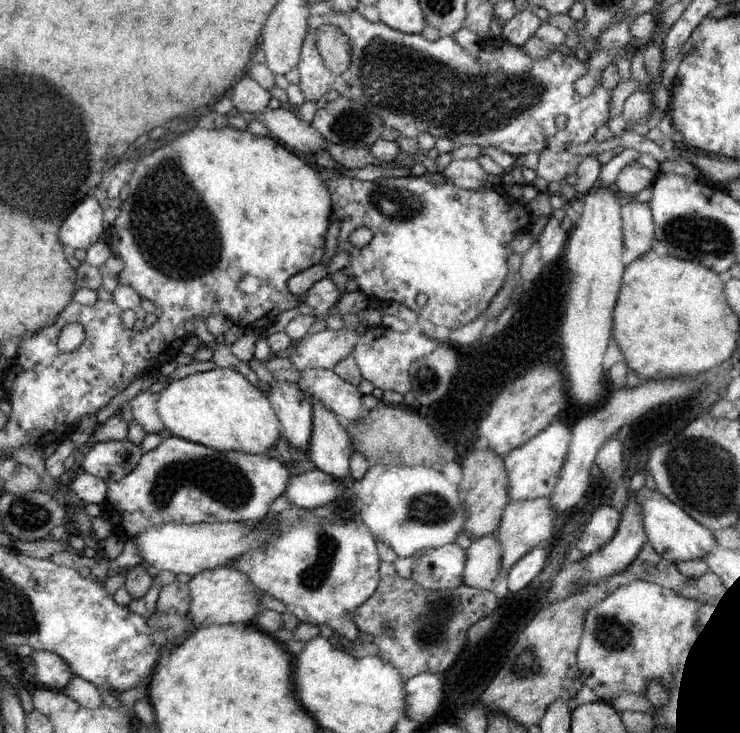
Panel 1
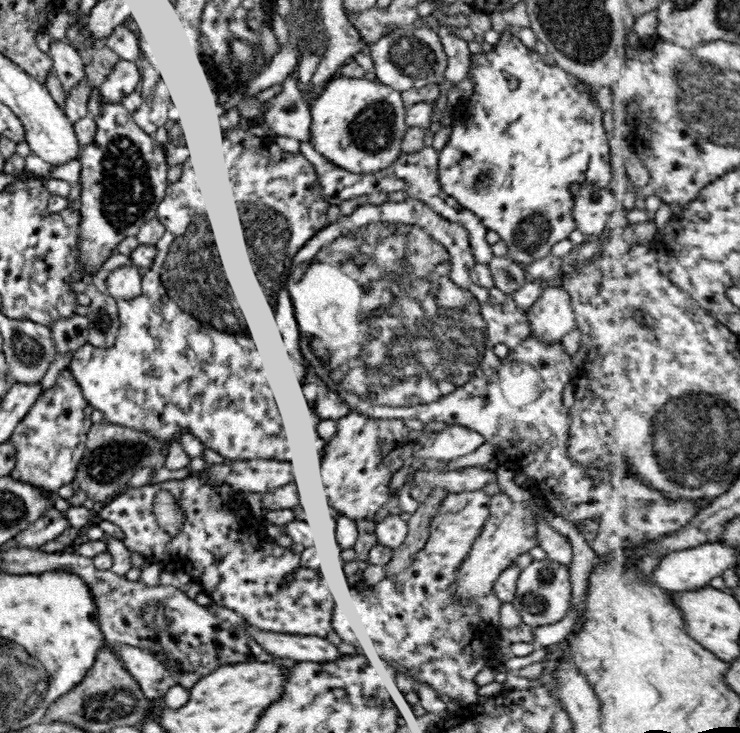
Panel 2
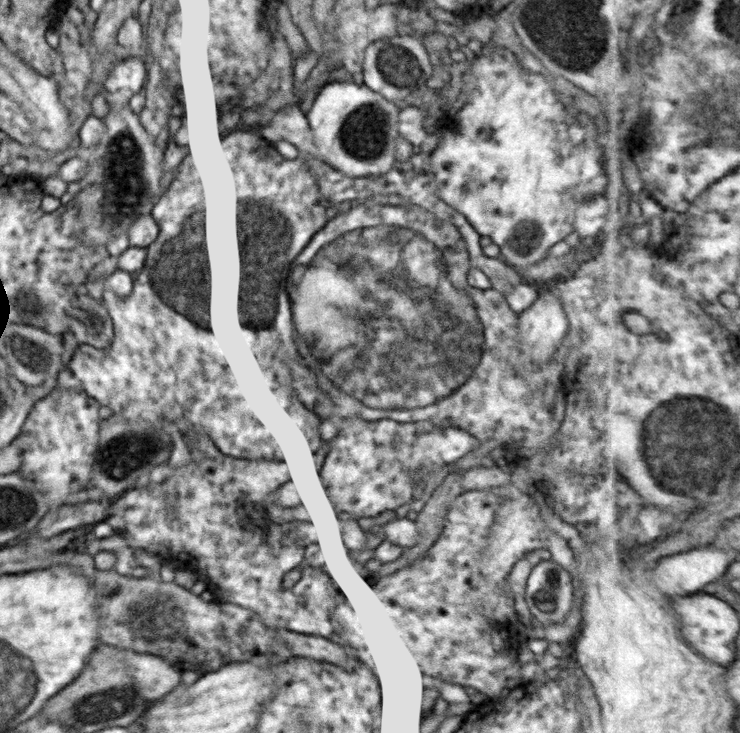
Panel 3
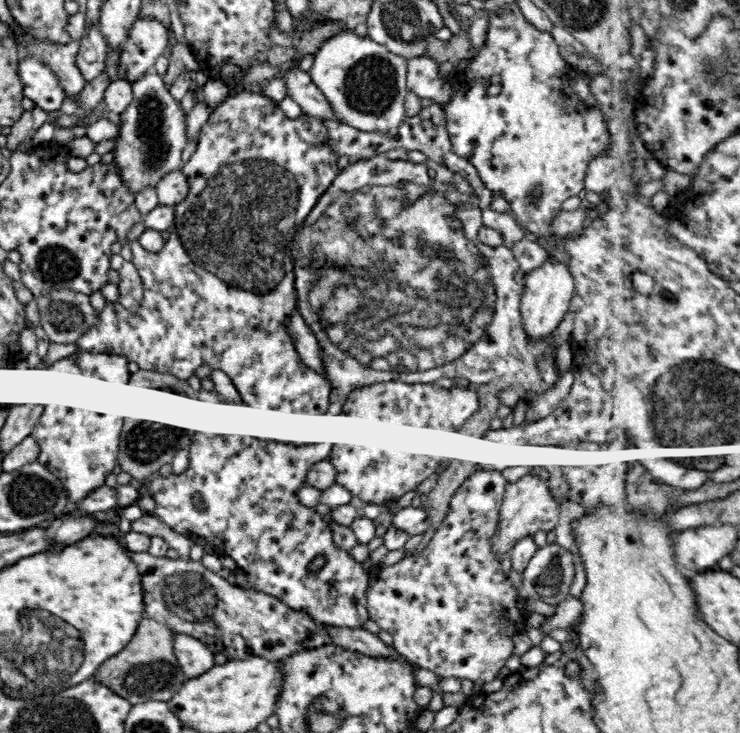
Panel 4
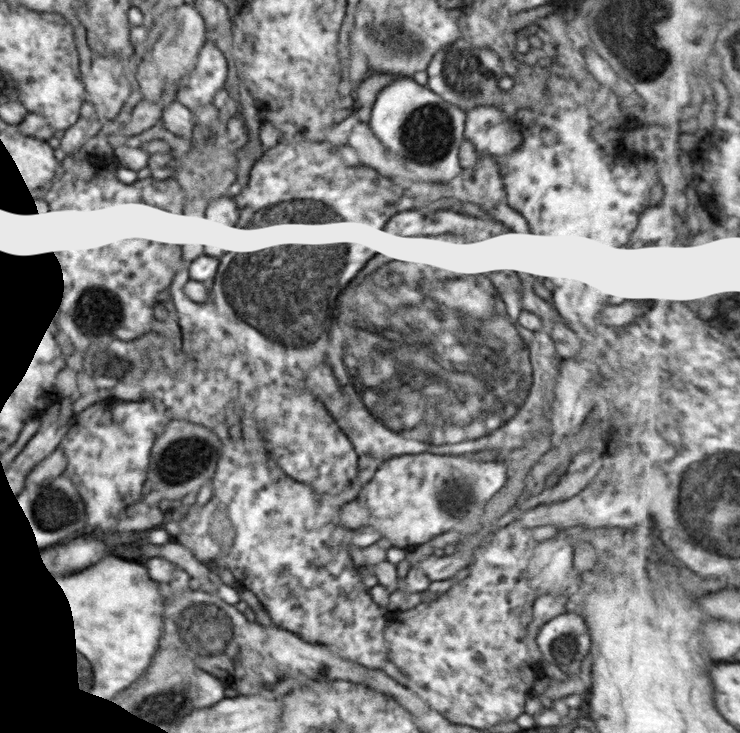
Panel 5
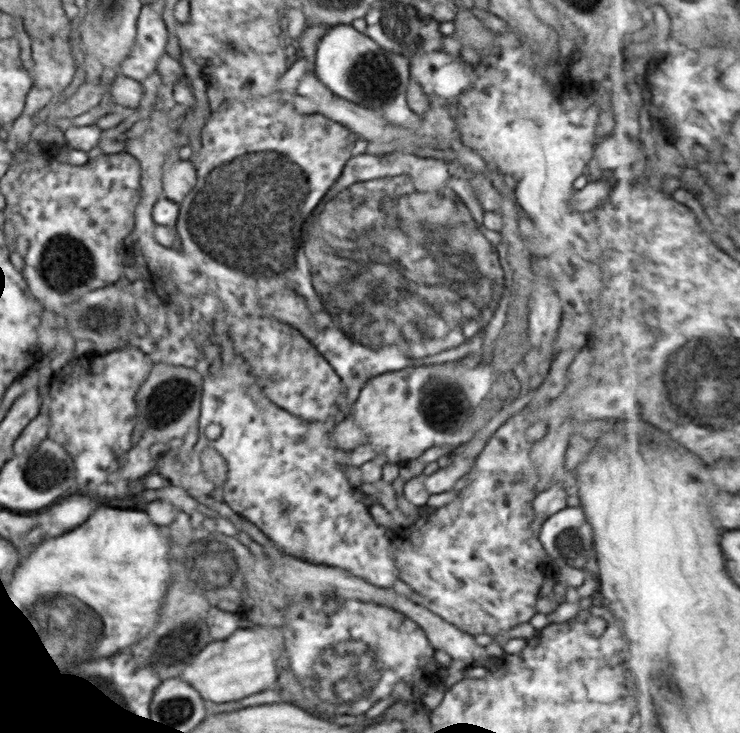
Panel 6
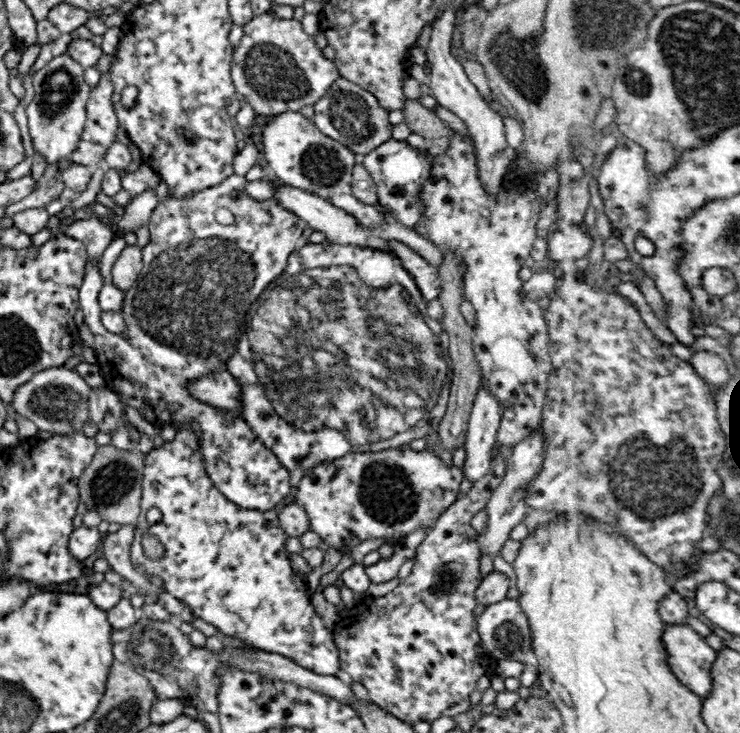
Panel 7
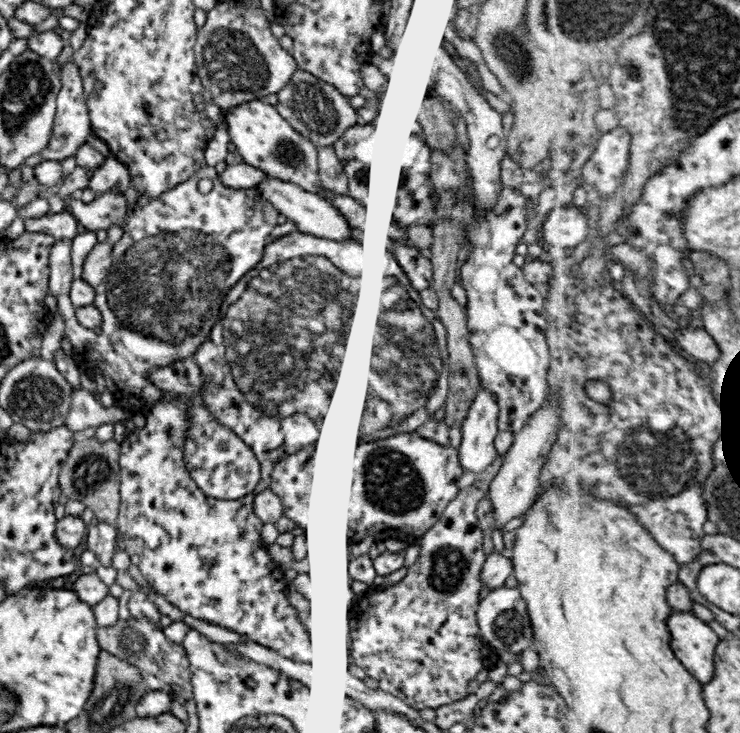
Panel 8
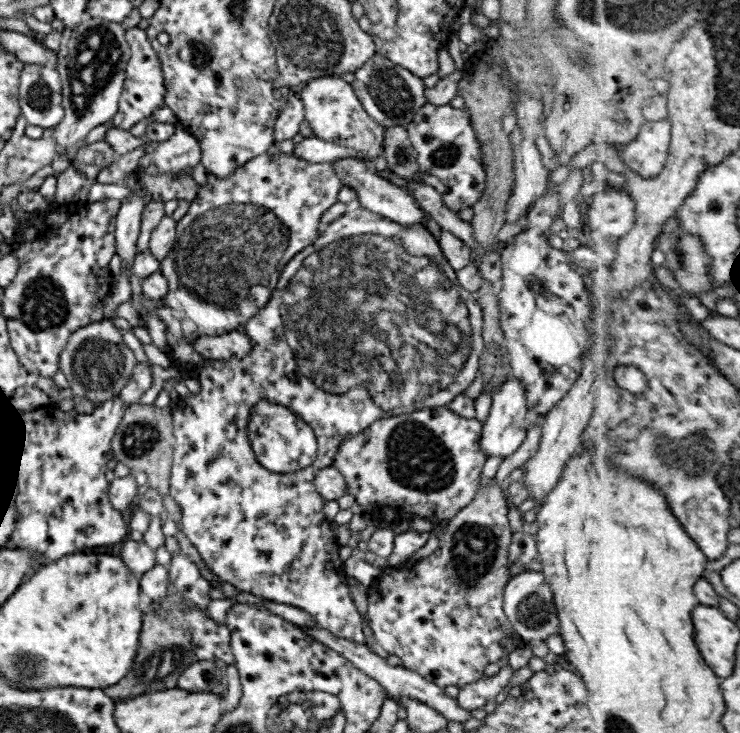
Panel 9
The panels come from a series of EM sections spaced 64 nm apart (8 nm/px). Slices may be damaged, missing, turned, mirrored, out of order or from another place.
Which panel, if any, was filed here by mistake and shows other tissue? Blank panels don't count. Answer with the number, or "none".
1

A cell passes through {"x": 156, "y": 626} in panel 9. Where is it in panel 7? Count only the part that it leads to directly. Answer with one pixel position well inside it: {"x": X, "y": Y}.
{"x": 127, "y": 697}

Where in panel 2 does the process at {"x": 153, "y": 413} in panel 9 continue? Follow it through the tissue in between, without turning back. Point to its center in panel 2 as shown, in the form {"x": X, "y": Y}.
{"x": 113, "y": 453}

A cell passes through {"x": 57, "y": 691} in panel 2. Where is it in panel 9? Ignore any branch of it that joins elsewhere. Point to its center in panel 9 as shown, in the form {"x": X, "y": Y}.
{"x": 76, "y": 622}

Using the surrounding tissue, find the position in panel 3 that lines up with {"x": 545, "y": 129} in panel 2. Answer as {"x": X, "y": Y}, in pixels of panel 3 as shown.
{"x": 533, "y": 134}

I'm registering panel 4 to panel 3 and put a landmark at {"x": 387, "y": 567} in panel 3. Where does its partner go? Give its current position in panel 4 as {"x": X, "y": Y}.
{"x": 391, "y": 556}

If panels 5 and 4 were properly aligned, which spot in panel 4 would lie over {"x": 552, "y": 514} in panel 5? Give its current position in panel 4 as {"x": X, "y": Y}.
{"x": 528, "y": 435}

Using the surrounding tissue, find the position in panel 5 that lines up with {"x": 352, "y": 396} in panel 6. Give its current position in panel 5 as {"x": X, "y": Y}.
{"x": 367, "y": 475}

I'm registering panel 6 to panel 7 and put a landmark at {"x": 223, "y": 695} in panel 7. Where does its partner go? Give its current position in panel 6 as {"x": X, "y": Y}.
{"x": 286, "y": 609}

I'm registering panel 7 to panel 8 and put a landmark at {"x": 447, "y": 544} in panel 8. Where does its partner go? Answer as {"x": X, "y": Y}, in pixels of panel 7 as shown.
{"x": 446, "y": 554}

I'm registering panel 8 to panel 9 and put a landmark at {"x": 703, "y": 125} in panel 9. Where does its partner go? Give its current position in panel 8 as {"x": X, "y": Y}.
{"x": 657, "y": 134}

